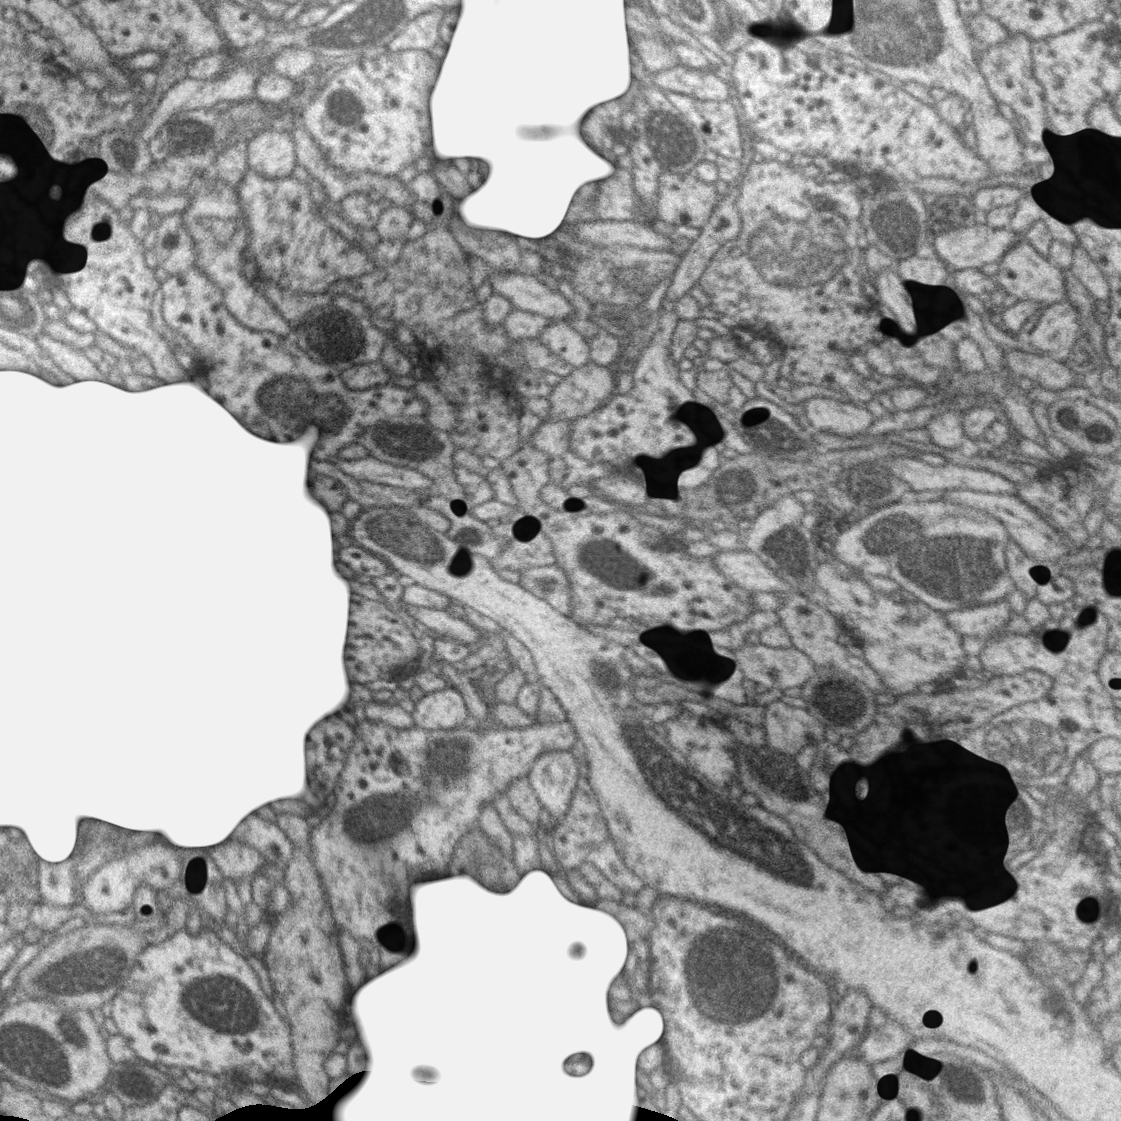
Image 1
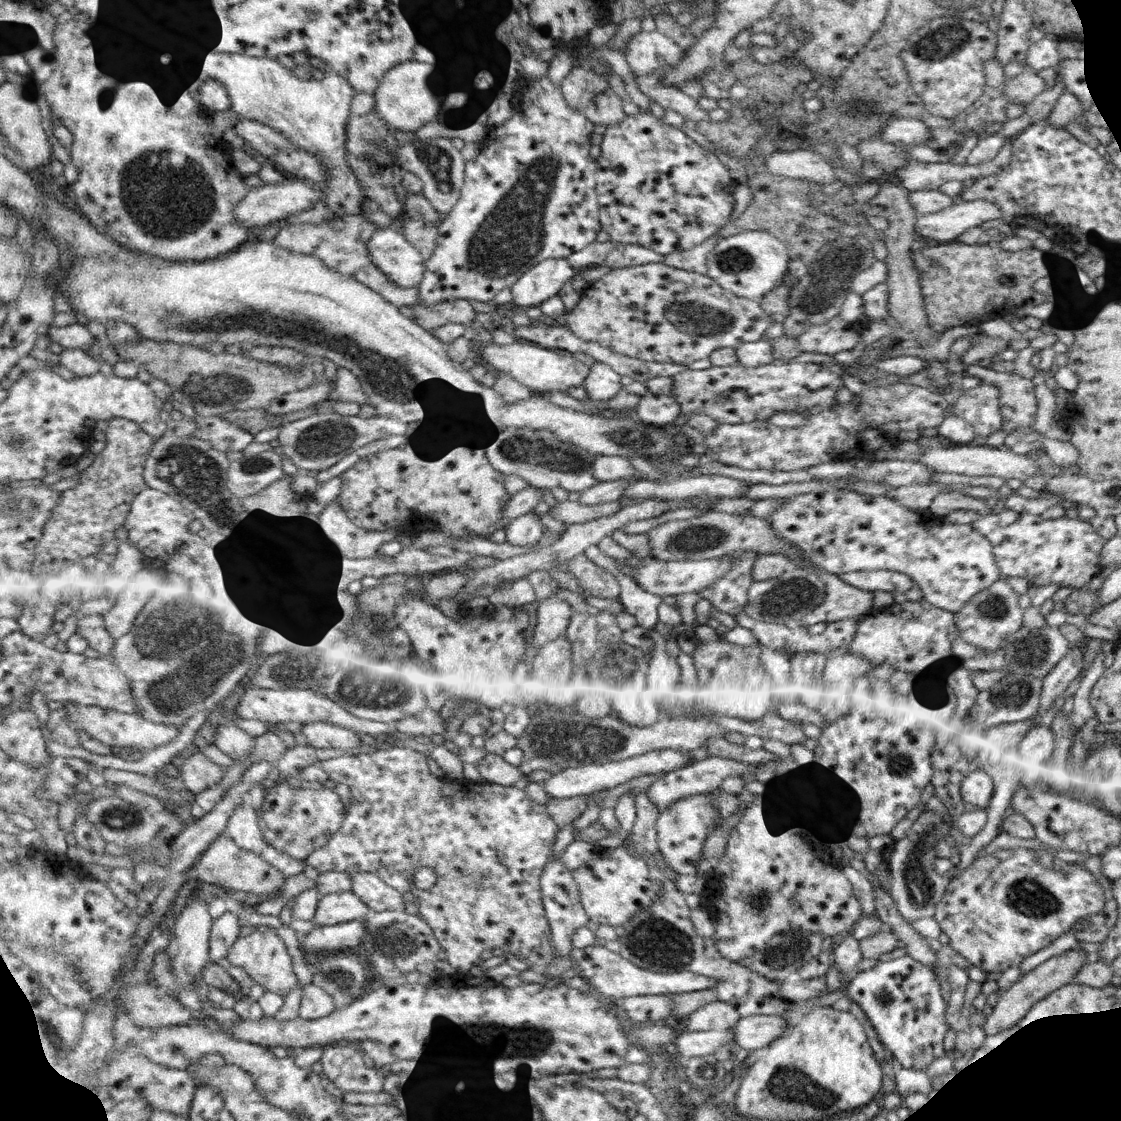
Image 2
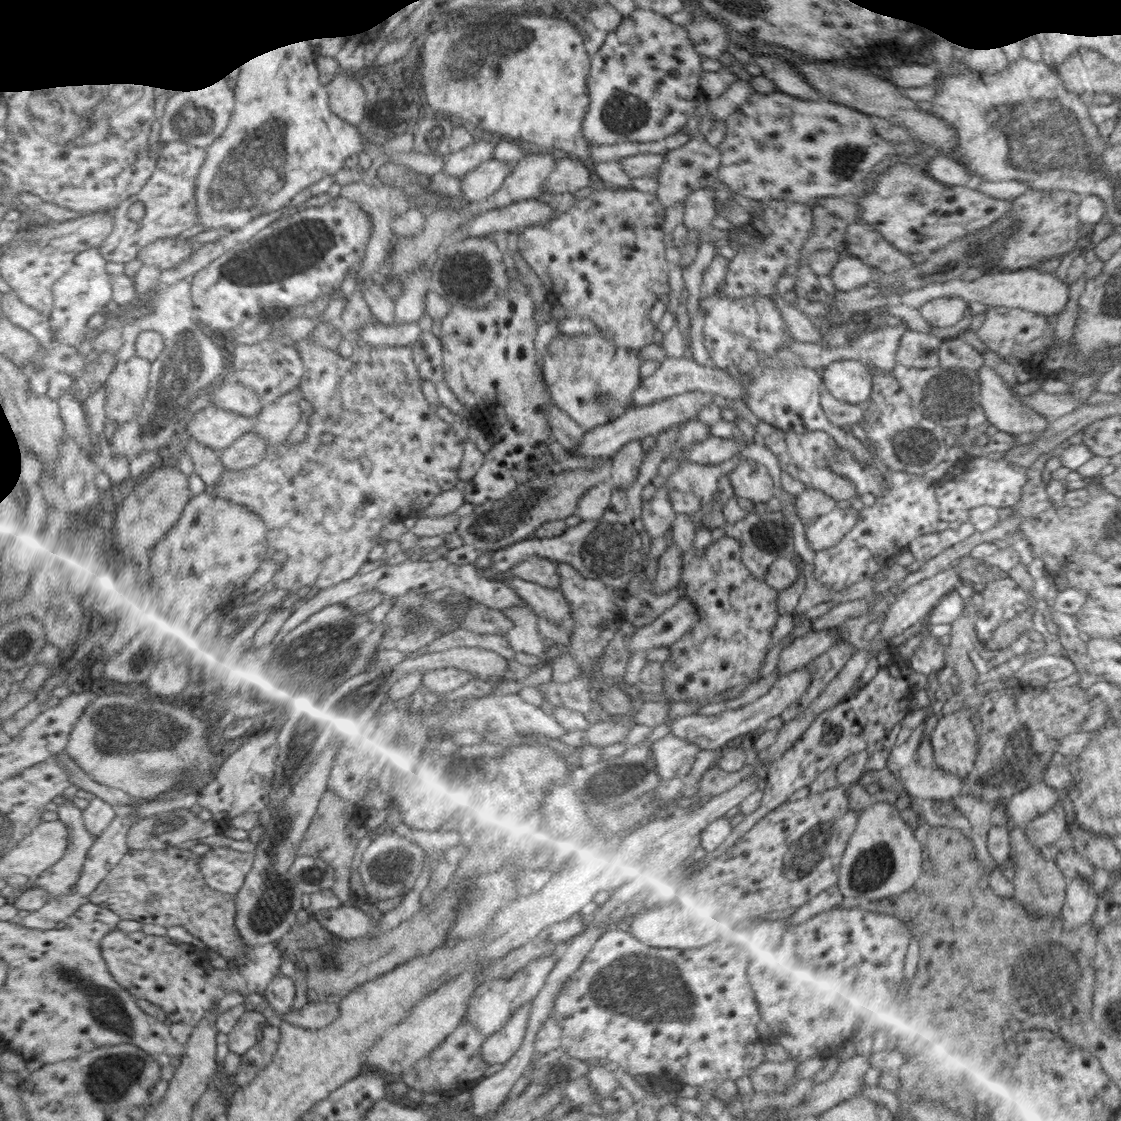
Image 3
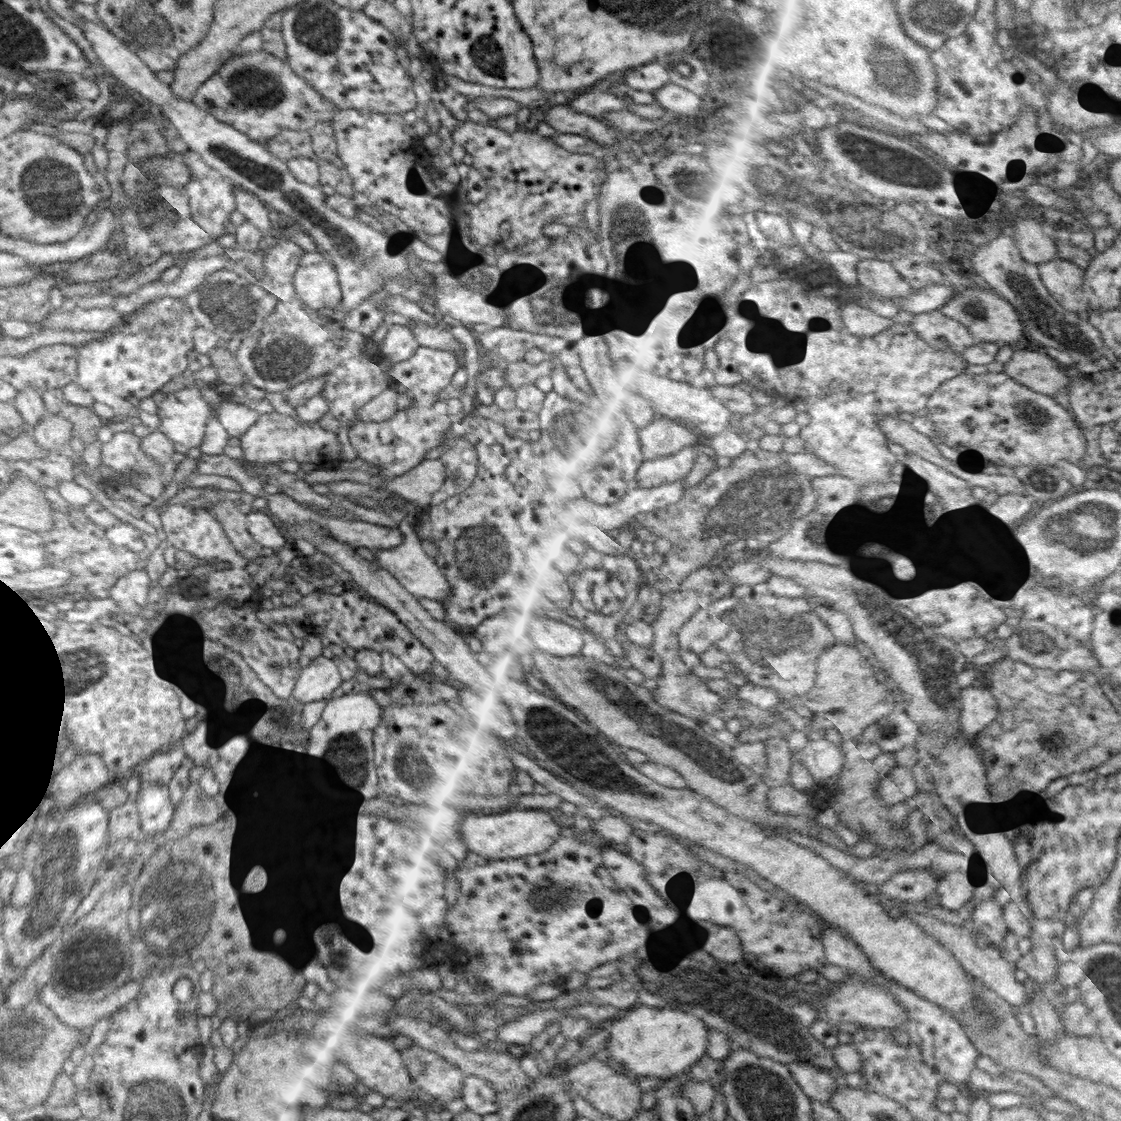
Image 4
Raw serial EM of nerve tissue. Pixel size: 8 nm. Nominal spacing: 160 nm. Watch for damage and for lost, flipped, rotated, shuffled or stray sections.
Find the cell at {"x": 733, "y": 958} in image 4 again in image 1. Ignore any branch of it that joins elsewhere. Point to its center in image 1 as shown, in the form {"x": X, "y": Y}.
{"x": 553, "y": 781}

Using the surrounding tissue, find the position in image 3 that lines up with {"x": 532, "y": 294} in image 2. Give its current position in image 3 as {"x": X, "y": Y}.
{"x": 652, "y": 920}

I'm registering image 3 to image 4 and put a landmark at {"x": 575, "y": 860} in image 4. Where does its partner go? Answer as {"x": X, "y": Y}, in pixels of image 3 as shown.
{"x": 619, "y": 959}

